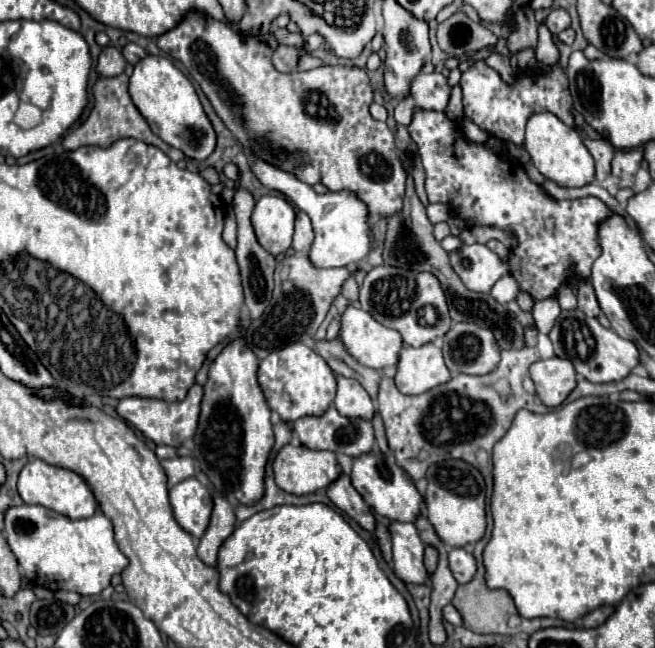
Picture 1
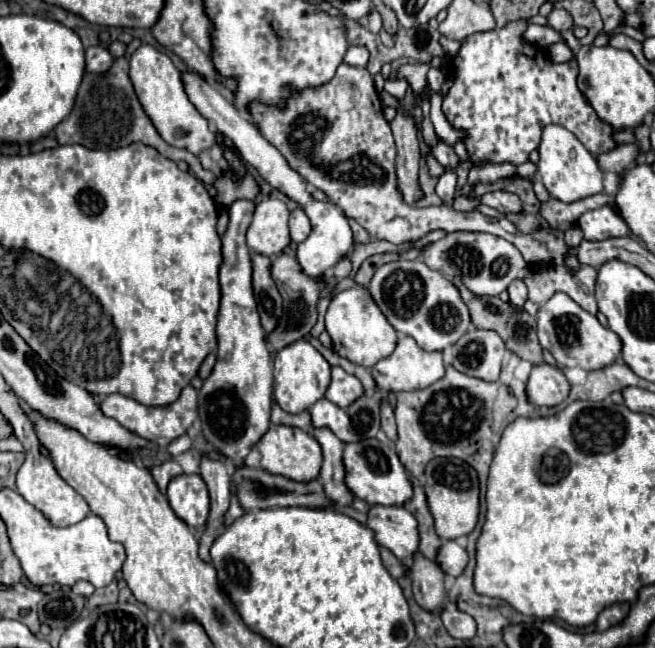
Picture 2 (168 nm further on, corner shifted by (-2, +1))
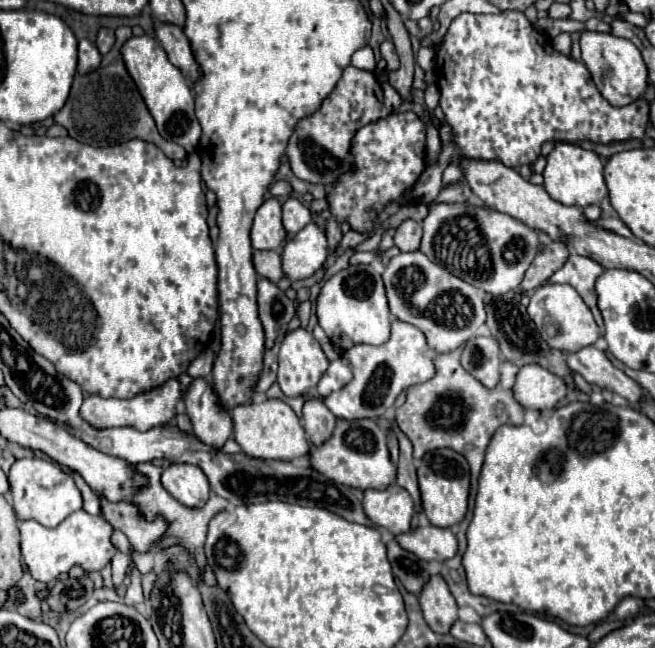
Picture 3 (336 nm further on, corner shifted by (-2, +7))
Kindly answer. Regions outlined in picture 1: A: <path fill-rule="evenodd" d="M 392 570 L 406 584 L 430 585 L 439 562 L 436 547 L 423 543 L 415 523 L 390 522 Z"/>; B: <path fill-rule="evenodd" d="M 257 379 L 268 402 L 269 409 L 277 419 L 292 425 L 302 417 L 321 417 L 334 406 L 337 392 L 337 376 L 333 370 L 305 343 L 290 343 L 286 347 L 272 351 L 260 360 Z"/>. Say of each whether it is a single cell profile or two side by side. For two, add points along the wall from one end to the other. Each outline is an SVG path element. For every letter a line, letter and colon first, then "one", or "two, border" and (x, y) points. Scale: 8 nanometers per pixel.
A: two, border (426, 544), (423, 547), (423, 564), (431, 574)
B: one

